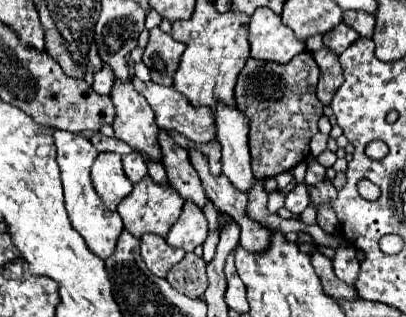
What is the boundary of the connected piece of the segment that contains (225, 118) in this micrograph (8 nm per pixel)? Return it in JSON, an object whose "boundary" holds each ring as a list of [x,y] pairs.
{"boundary":[[[218,104],[216,106],[216,138],[222,146],[222,174],[226,174],[230,178],[230,182],[246,192],[250,190],[250,182],[254,182],[254,174],[250,170],[250,152],[248,152],[248,118],[236,108],[236,106],[228,106],[228,104]]]}

